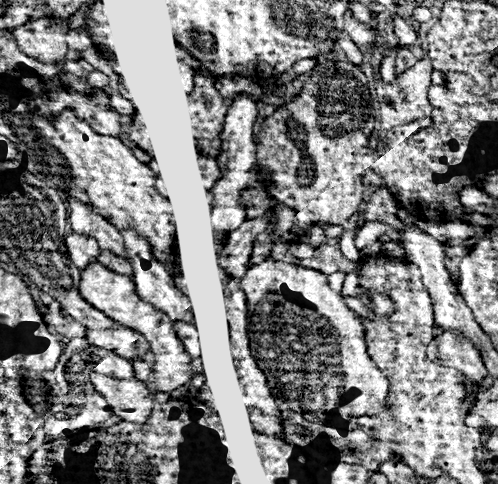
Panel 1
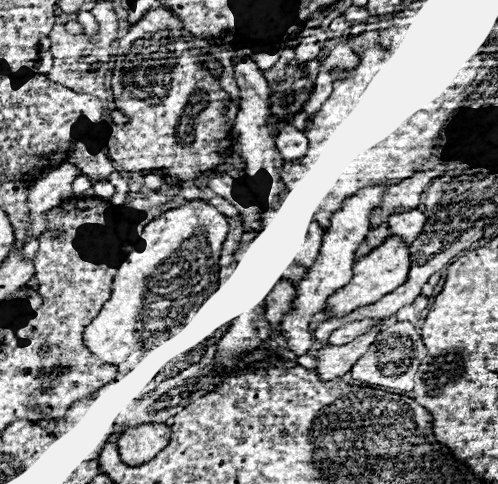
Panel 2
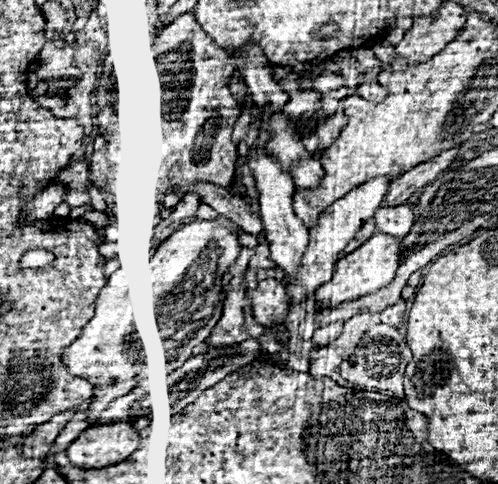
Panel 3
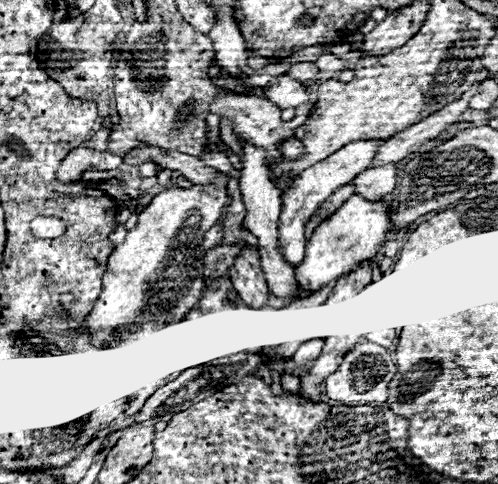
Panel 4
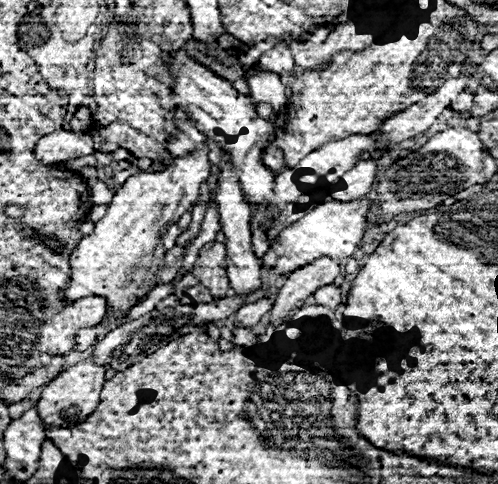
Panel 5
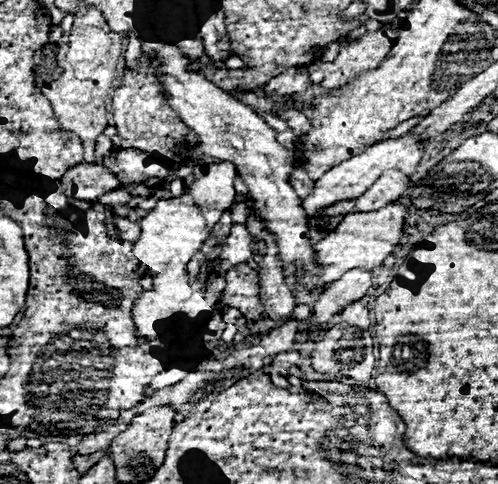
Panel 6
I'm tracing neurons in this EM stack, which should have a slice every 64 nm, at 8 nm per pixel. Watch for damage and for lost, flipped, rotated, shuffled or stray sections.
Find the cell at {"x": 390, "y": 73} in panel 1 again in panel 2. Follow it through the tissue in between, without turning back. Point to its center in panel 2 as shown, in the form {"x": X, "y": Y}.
{"x": 90, "y": 27}

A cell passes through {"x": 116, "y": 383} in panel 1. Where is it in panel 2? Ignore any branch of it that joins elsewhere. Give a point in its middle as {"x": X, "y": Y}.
{"x": 335, "y": 360}

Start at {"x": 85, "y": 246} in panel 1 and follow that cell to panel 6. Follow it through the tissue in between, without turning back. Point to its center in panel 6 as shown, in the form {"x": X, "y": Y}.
{"x": 392, "y": 184}

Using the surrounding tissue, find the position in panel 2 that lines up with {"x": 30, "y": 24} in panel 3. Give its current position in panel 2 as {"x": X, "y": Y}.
{"x": 40, "y": 4}

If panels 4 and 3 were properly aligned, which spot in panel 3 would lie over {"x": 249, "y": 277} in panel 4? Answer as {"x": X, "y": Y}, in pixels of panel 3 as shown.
{"x": 271, "y": 300}

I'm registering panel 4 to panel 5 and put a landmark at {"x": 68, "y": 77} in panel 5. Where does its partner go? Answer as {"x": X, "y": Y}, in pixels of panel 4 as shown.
{"x": 91, "y": 96}

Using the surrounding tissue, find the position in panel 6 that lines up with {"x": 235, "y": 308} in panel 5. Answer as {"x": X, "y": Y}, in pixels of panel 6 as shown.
{"x": 268, "y": 330}

